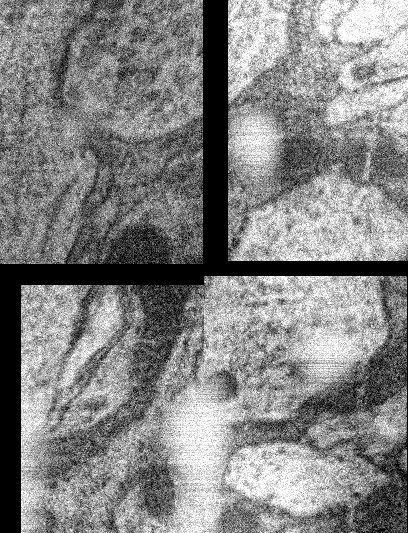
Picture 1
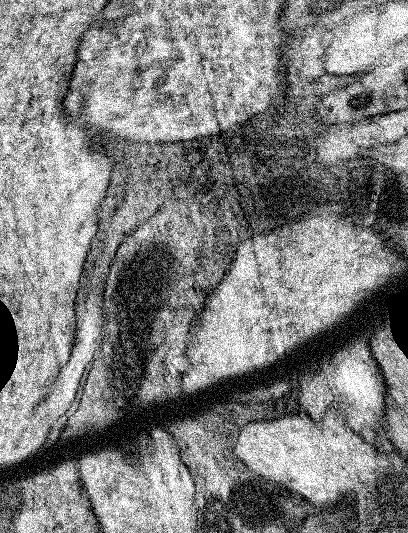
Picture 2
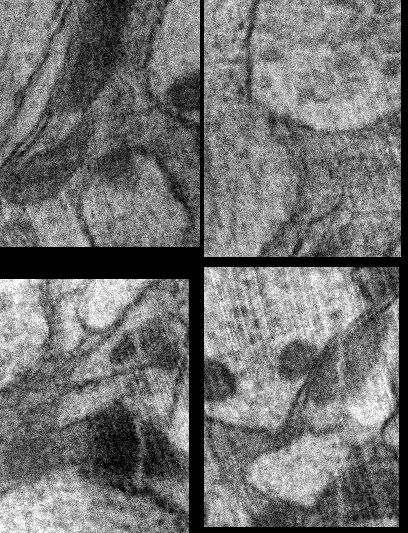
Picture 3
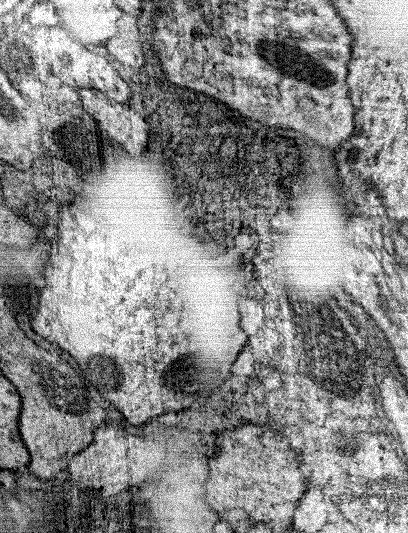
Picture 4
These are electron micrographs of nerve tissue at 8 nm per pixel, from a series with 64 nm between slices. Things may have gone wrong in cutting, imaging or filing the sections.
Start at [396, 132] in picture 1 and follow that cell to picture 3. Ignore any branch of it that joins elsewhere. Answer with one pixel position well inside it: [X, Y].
[155, 404]

